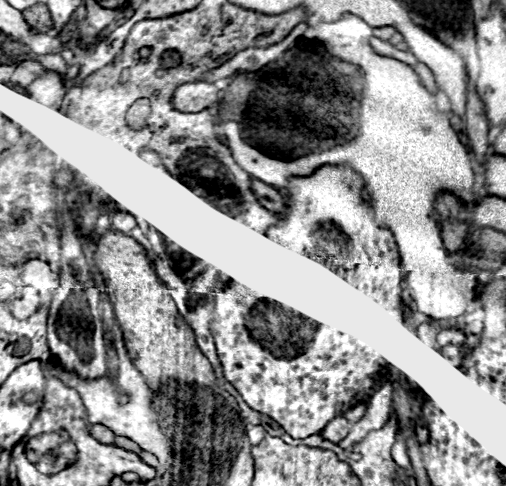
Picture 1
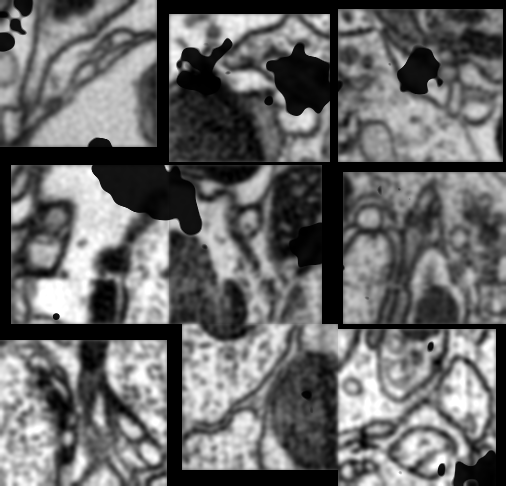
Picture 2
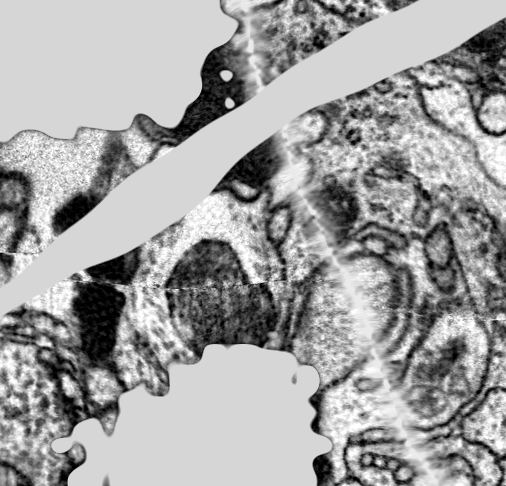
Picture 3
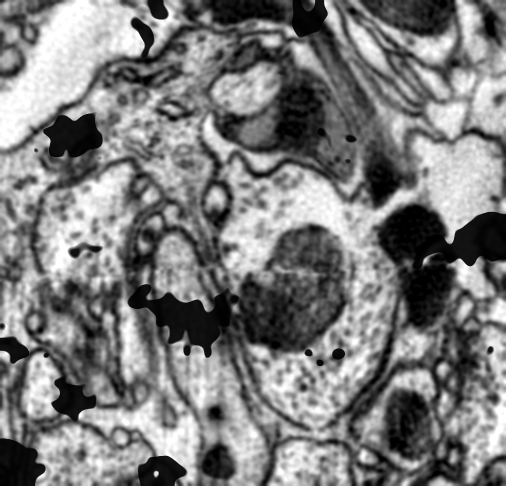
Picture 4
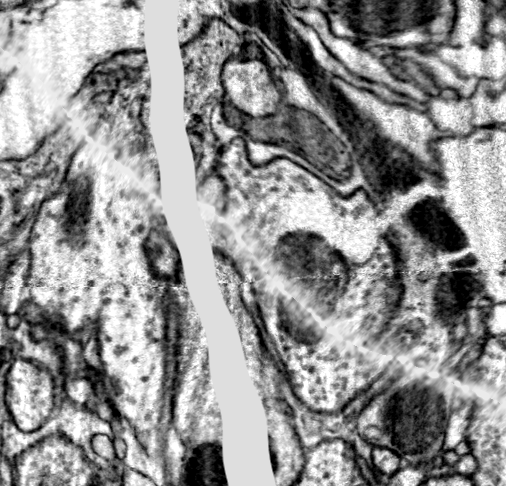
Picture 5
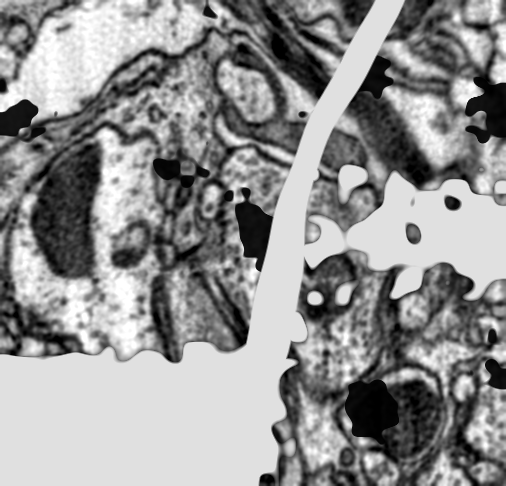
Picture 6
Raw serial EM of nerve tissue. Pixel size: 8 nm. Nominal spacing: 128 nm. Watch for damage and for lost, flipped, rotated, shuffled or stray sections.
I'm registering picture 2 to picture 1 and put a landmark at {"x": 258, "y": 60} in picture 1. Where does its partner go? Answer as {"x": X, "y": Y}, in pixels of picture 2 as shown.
{"x": 248, "y": 87}

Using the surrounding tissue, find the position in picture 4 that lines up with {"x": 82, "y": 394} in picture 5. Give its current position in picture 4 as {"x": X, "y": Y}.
{"x": 95, "y": 386}

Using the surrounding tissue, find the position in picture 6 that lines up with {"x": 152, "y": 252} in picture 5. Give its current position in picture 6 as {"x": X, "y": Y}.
{"x": 143, "y": 245}

